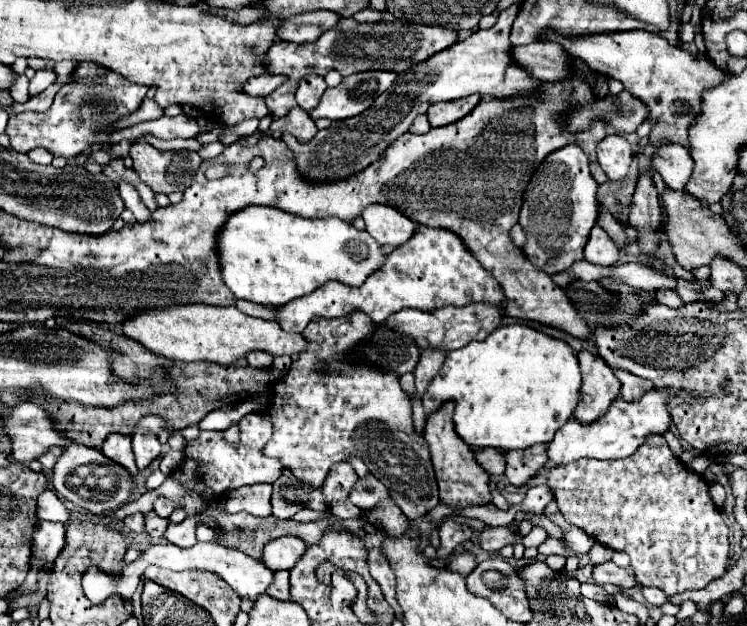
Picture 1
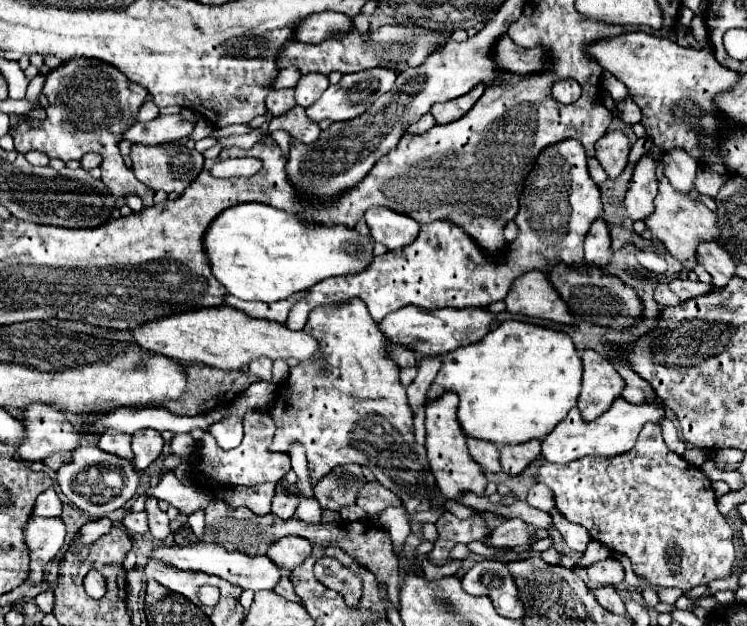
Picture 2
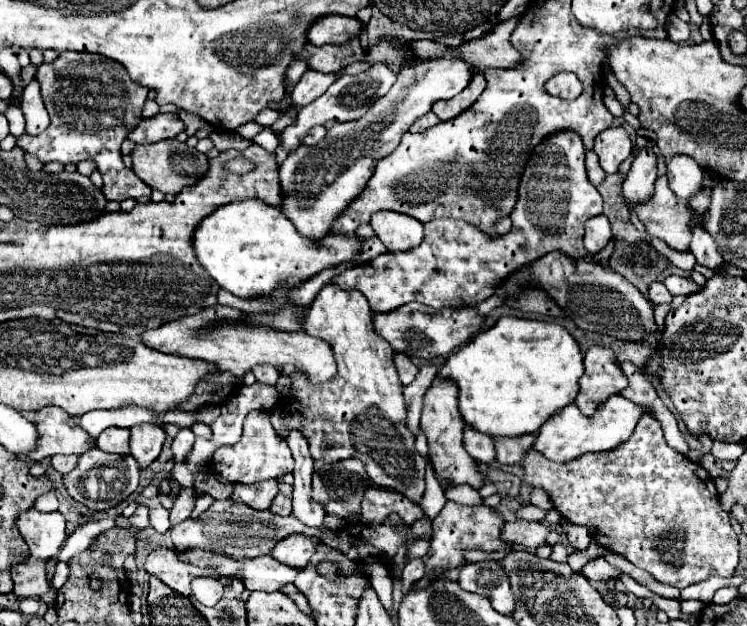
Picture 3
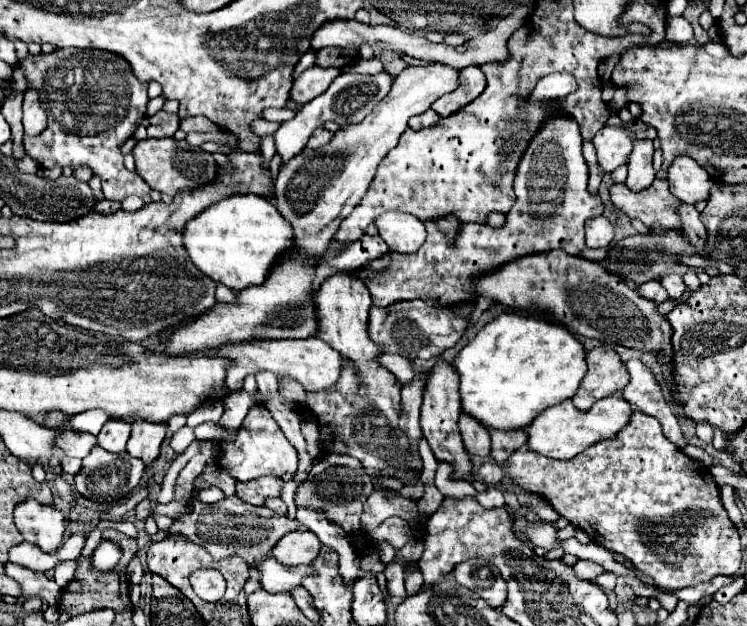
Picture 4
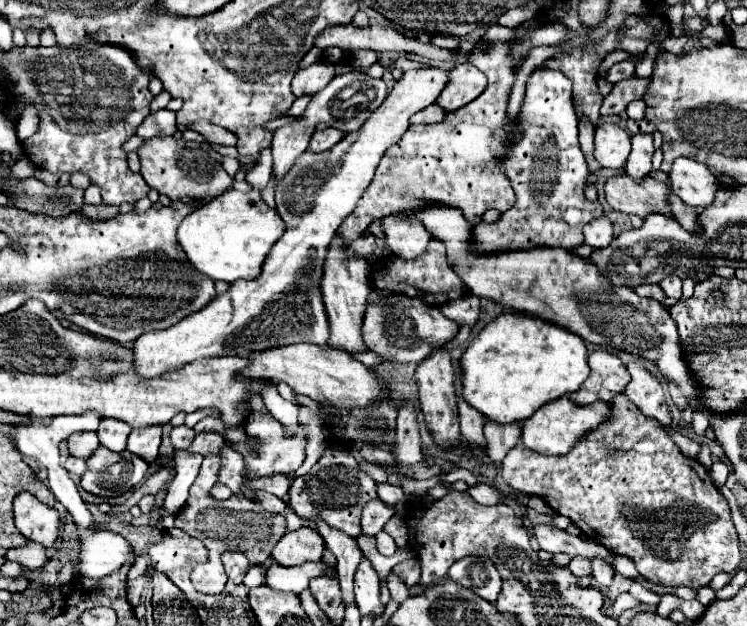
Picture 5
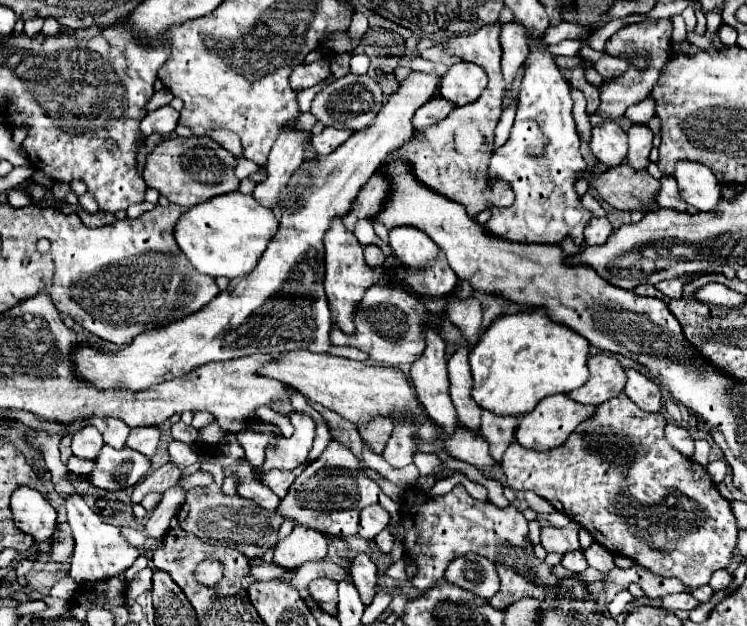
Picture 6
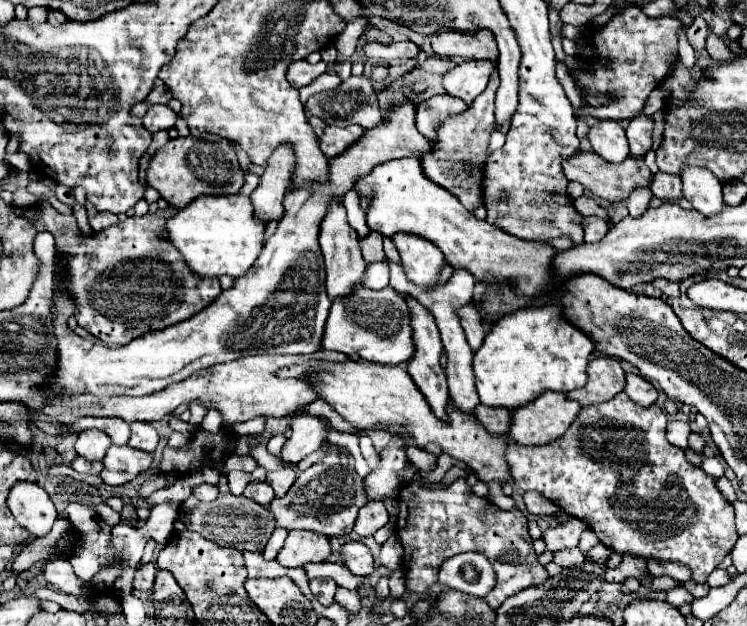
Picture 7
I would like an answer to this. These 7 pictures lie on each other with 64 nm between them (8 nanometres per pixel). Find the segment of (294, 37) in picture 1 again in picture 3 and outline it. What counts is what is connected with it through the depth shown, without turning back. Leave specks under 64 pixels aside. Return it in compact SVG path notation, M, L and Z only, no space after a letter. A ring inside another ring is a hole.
M328 14L328 18L320 18L320 22L314 22L308 30L308 42L314 46L322 44L344 44L350 38L360 36L360 20Z

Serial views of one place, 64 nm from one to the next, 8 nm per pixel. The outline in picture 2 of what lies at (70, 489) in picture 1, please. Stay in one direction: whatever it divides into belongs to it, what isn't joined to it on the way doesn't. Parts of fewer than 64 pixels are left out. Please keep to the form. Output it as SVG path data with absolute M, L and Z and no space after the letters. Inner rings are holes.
M78 446L76 450L72 450L70 462L58 468L56 480L60 492L70 500L70 504L94 518L102 518L108 512L122 508L138 488L138 472L134 470L132 462L106 454L98 446Z

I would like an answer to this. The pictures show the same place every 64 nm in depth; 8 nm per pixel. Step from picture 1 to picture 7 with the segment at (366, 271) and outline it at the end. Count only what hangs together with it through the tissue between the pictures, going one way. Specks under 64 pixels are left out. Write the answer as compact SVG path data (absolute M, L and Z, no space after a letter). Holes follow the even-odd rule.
M242 194L200 196L168 220L170 242L182 252L188 266L200 276L214 278L222 274L228 274L232 278L244 276L260 256L260 250L264 246L264 228L266 226L254 218L250 198Z

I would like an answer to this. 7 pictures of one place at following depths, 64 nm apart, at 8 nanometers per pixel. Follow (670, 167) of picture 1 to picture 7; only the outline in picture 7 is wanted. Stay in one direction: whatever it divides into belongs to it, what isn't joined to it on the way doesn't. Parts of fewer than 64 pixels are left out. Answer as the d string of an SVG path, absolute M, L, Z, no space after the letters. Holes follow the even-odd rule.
M684 166L680 170L682 194L702 214L716 214L726 204L722 198L722 184L718 178L700 166Z

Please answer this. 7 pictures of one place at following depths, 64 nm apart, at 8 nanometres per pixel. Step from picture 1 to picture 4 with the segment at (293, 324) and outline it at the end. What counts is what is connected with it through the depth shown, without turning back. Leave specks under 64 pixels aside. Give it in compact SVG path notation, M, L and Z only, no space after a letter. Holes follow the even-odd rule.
M556 116L544 122L542 130L530 142L514 180L516 204L506 214L504 228L492 228L486 224L460 224L458 236L452 240L436 226L434 220L426 222L428 238L416 254L388 252L366 266L352 272L360 278L372 296L374 306L390 306L402 300L424 300L430 306L456 306L476 300L472 278L478 278L484 270L496 270L512 258L522 254L538 254L554 248L562 248L572 256L580 256L584 246L584 222L592 216L600 216L604 204L600 196L588 192L588 166L582 156L582 136L578 124L568 116ZM530 202L556 202L552 212L544 218L528 212Z

